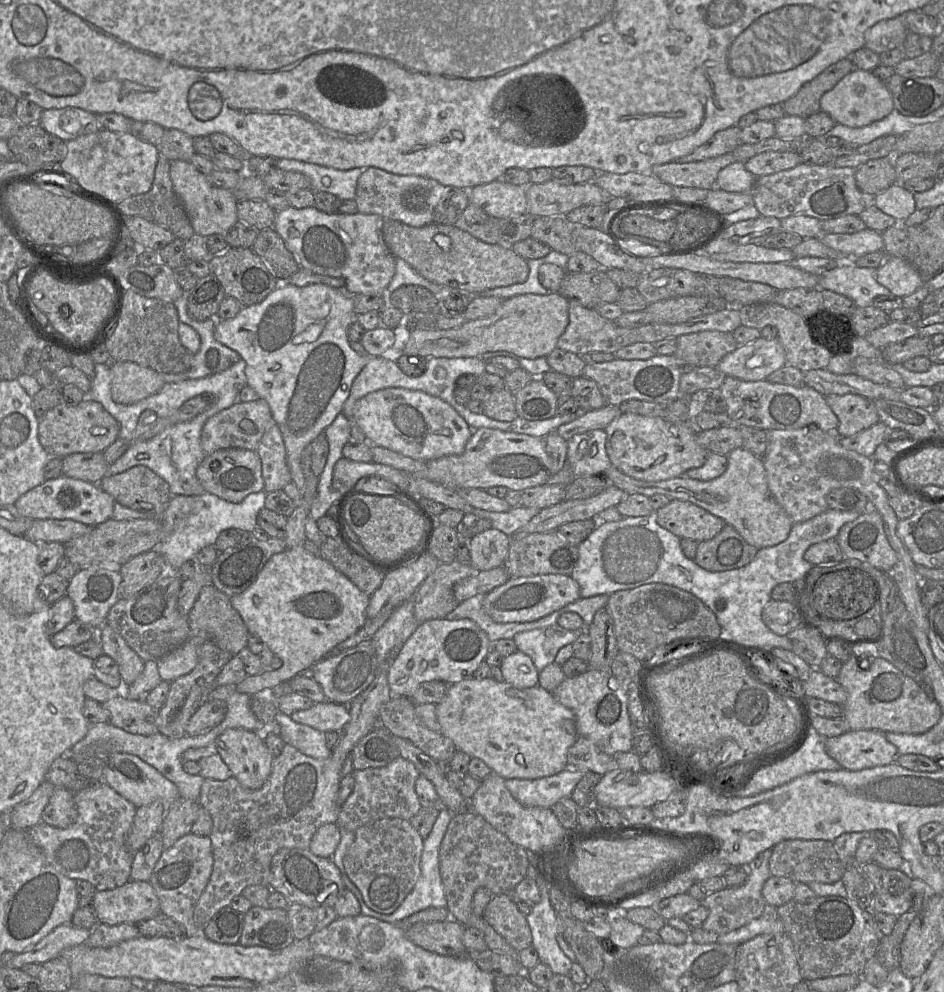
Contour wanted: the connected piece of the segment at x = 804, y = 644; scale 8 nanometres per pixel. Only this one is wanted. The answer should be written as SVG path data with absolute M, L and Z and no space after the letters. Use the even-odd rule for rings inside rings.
M799 625L786 635L793 644L792 651L812 668L819 668L828 655L826 641L816 632Z

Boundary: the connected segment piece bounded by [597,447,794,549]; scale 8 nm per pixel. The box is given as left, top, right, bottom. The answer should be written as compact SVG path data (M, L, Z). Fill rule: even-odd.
M741 447L732 450L727 455L727 460L725 472L708 481L682 477L660 481L638 480L625 475L612 465L608 470L599 472L597 476L604 475L614 486L628 495L643 494L650 497L662 494L669 498L689 501L720 517L725 524L733 526L747 543L757 549L774 546L786 540L794 523L769 491L762 457Z

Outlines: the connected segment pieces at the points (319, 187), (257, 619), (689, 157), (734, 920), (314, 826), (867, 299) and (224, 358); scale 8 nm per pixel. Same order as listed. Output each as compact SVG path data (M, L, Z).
M296 159L278 160L278 168L297 171L308 177L313 192L329 192L340 200L355 199L358 179L368 167L339 170Z
M302 545L273 555L256 580L230 601L249 633L260 638L282 660L282 666L248 675L234 685L236 692L254 695L308 672L364 624L369 598L332 564L309 553Z
M737 125L720 130L708 141L677 161L700 161L732 152L740 144L740 132L741 128Z
M767 849L759 853L748 864L748 878L745 884L739 887L727 887L717 891L701 902L701 905L709 910L709 915L702 925L703 929L713 931L718 935L726 934L747 925L763 914L767 903L763 898L762 889L765 882L772 876L769 869L771 854L772 849Z
M392 656L377 672L368 688L349 703L350 720L340 731L339 742L331 750L331 755L328 758L312 758L286 743L281 754L274 757L271 773L259 789L245 789L233 776L223 781L204 779L198 804L208 812L213 822L209 839L212 844L214 862L208 884L194 908L194 920L201 928L219 910L229 906L235 897L242 896L242 891L246 887L253 885L269 886L270 864L278 850L282 848L309 849L311 839L320 826L328 823L336 824L338 820L336 798L341 778L341 767L353 746L375 729L379 723L380 708L394 696L389 688L387 678L391 664Z
M842 262L819 276L817 288L830 290L851 299L856 307L867 307L877 296L891 292L877 281L877 269L859 267L854 262Z
M187 293L174 303L180 322L191 326L200 336L200 348L193 355L191 367L181 373L161 373L166 383L188 379L201 379L229 368L241 359L234 350L218 342L215 338L215 318L198 321L192 318L187 309Z

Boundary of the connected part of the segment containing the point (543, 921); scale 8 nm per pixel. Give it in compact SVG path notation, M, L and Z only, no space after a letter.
M535 878L540 889L541 900L534 905L532 912L526 916L527 923L532 934L532 946L536 949L539 962L547 965L554 975L568 975L573 965L571 960L564 954L556 941L558 935L558 917L551 905L545 902L545 887L541 880Z

